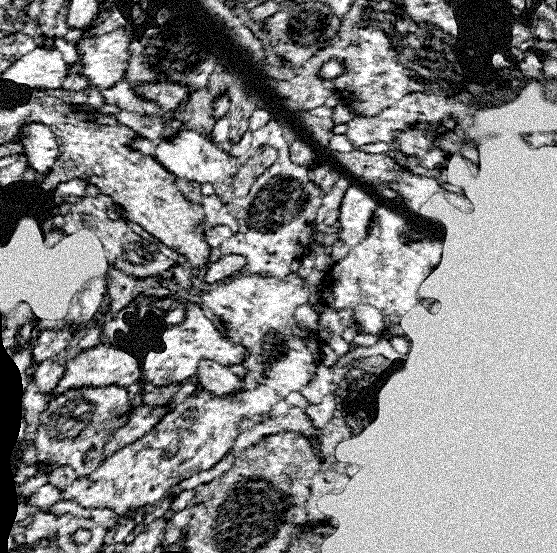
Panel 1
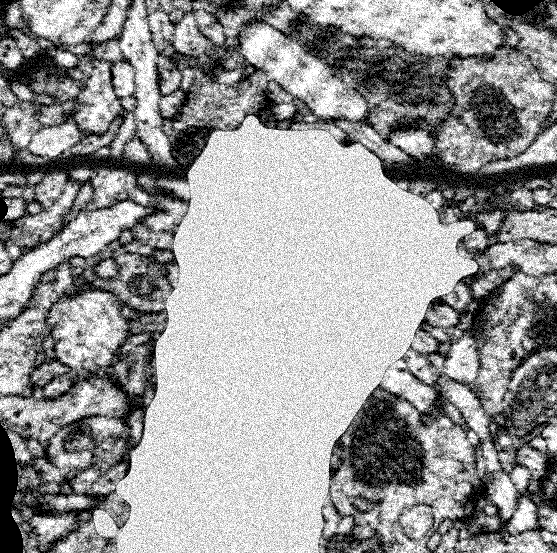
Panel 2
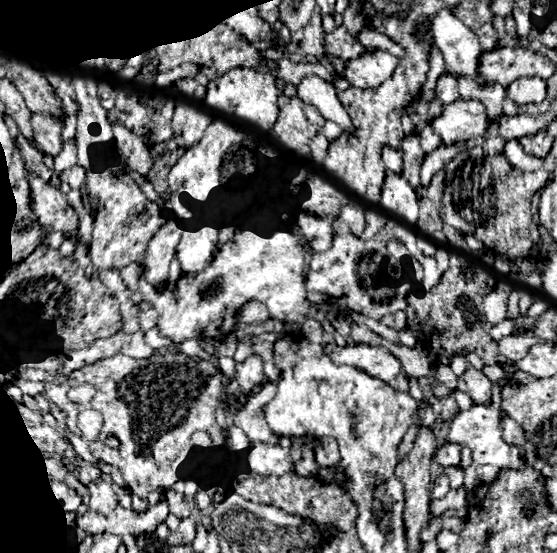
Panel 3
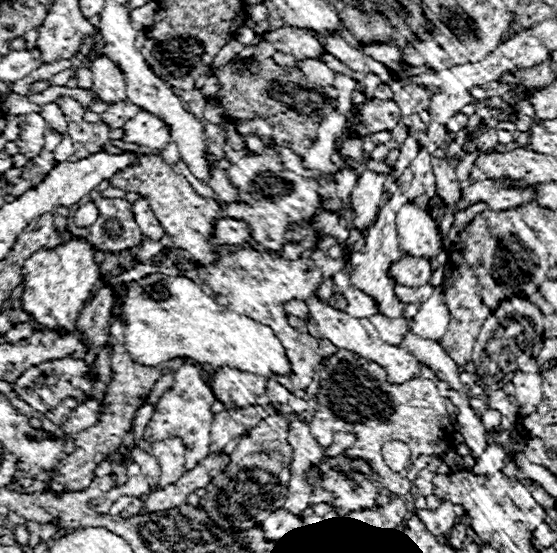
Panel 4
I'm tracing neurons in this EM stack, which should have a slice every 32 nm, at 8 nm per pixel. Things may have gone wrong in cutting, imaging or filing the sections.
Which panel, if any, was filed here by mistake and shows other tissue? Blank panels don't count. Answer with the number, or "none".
none

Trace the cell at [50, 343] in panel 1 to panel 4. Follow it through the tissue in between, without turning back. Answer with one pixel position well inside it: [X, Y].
[0, 325]

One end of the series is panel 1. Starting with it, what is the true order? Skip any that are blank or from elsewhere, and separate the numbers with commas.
1, 3, 2, 4

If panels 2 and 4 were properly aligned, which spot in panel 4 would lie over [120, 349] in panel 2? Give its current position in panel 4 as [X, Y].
[88, 293]

